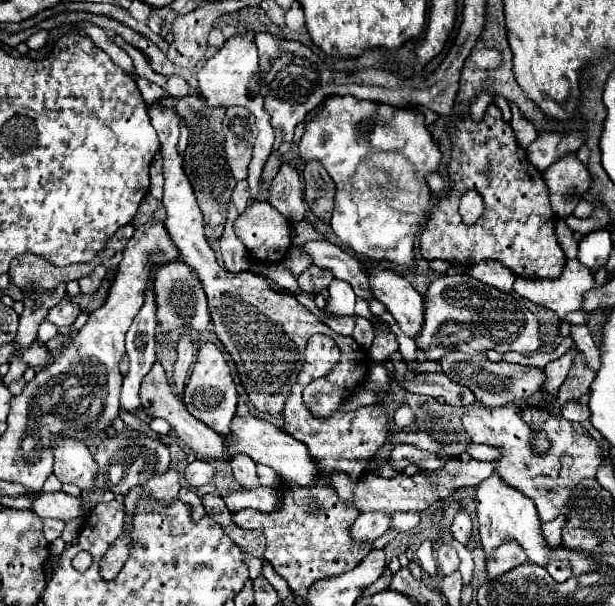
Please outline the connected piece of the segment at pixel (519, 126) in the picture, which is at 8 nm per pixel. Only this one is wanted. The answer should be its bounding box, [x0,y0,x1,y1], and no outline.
[509,102,537,148]

